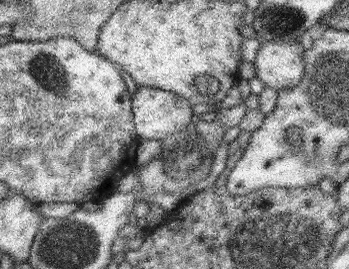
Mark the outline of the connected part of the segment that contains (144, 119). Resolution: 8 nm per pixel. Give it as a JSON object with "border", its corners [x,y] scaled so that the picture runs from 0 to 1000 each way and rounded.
{"border":[[[393,320],[375,357],[390,494],[413,517],[461,520],[539,472],[567,413],[504,342]]]}

